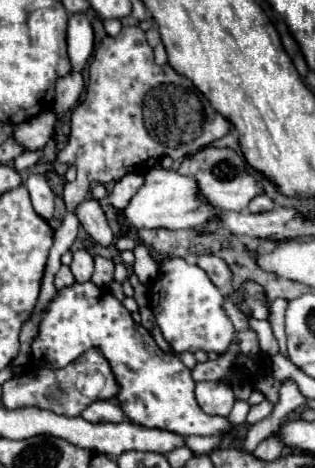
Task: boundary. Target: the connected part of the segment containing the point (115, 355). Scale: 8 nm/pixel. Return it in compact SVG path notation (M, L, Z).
M75 283L71 287L65 287L57 291L57 297L51 301L49 309L43 315L39 337L33 341L33 355L31 361L37 367L47 367L47 369L61 369L81 357L89 349L99 349L99 353L107 359L115 381L119 385L117 391L117 401L121 411L125 413L127 419L131 419L137 425L145 427L157 427L165 431L173 431L179 435L221 435L231 431L231 425L225 417L213 417L201 411L201 407L195 401L195 381L191 377L191 369L183 365L181 359L163 353L157 343L153 341L151 333L137 325L131 319L131 313L117 301L107 289L97 287L95 283Z

